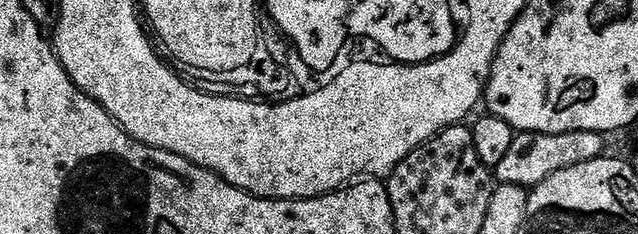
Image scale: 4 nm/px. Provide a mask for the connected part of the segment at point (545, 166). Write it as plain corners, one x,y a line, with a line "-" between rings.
575,130
567,134
543,134
542,132
517,132
511,147
495,169
496,179
502,184
533,189
551,174
559,174
559,170
567,170
567,166
579,166
579,162
597,160
606,151
606,137
600,132
591,130

